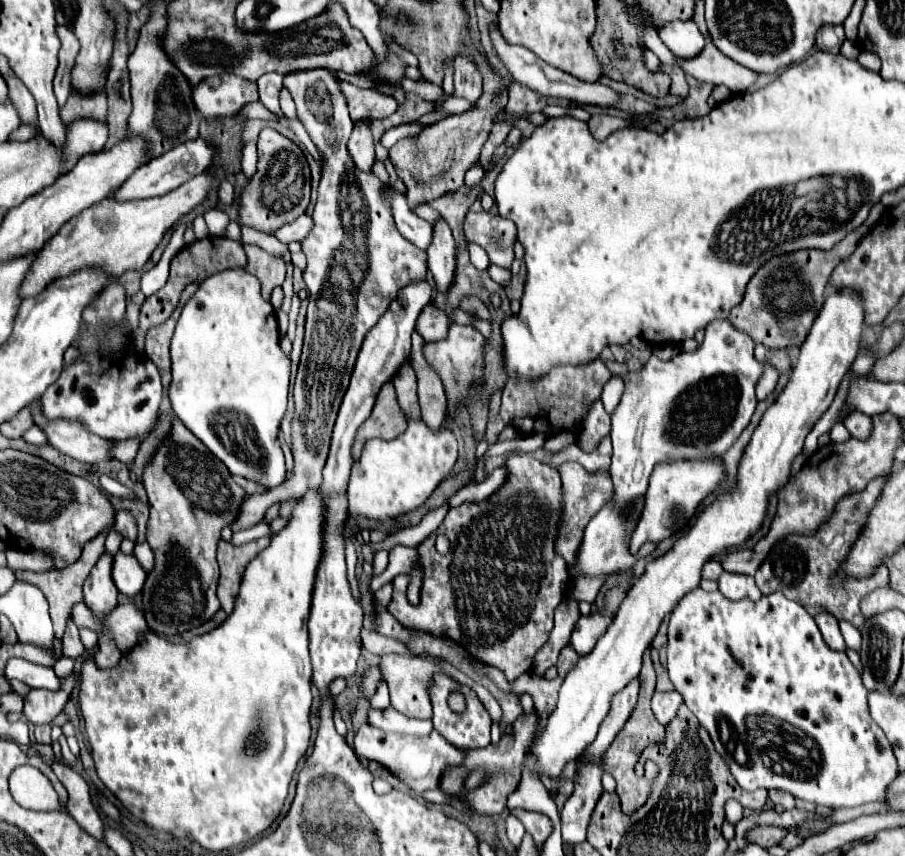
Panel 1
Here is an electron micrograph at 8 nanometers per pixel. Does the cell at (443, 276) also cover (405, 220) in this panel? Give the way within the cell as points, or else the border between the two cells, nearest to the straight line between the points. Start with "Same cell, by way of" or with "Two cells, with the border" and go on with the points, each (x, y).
Two cells, with the border (425, 250), (431, 243), (431, 222)

